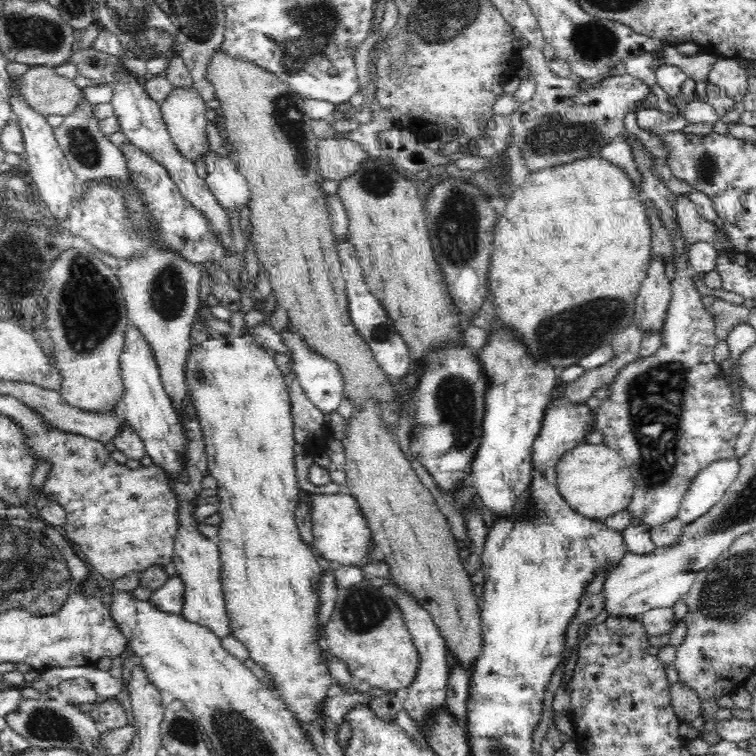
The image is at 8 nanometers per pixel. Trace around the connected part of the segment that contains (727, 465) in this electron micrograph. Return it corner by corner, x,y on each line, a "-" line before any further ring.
735,457
712,462
691,480
691,485
681,500
677,518
682,525
688,525
703,517
712,508
728,487
736,480
740,464

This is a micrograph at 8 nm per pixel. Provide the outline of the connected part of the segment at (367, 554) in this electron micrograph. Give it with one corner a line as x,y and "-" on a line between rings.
348,492
336,494
314,494
309,496
310,519
314,536
314,548
318,556
338,562
340,565
356,565
362,569
368,562
376,560
376,542
359,507
357,500

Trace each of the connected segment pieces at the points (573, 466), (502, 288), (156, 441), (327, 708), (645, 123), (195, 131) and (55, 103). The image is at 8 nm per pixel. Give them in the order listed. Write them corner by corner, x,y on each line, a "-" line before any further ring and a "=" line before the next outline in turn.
580,444
557,463
557,488
564,500
582,516
604,521
627,508
634,494
634,481
624,458
603,444
=
588,156
574,162
561,163
560,166
542,167
526,175
524,183
510,192
504,214
497,218
495,224
494,250
492,250
492,262
488,270
488,286
492,286
492,294
496,294
495,310
498,310
499,318
502,318
510,329
518,331
518,337
526,343
527,350
535,358
546,359
552,366
572,366
578,364
578,358
590,354
596,347
610,343
614,335
628,326
635,314
635,300
646,278
650,264
651,251
651,223
645,209
645,201
640,195
636,184
632,183
630,175
622,167
608,162
604,158
=
129,319
124,332
124,350
120,354
120,370
125,392
114,410
117,418
127,422
138,434
145,445
146,455
154,461
155,466
176,476
184,466
182,456
186,439
182,433
182,420
172,405
171,396
164,391
159,363
154,357
150,342
=
336,684
332,686
332,696
326,698
324,702
324,713
327,715
327,721
330,724
338,725
345,718
345,714
352,708
360,704
369,703
376,696
384,696
387,694
384,689
376,689
370,687
366,692
343,690
=
640,107
634,115
635,123
642,130
651,132
652,135
662,136
667,132
678,132
688,124
684,113
666,113
659,109
645,109
=
173,87
168,98
161,103
162,118
164,119
165,128
168,129
172,141
180,150
184,157
194,161
194,164
210,151
208,135
206,134
206,102
200,98
200,93
194,87
=
30,67
20,76
20,93
42,116
68,116
76,108
81,92
72,79
58,75
54,67

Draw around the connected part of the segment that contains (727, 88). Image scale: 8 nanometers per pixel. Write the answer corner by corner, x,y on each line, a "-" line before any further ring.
718,57
709,72
708,82
720,86
735,102
742,102
749,92
748,71
732,58

